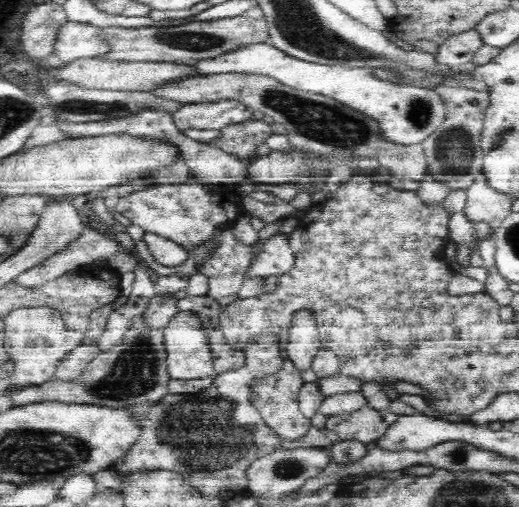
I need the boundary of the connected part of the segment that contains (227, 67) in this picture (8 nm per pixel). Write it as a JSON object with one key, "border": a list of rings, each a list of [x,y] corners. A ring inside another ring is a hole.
{"border":[[[270,44],[266,46],[245,47],[244,50],[235,52],[234,54],[227,54],[217,59],[193,64],[197,69],[205,73],[205,76],[231,72],[262,73],[264,75],[272,75],[275,79],[282,81],[282,83],[306,91],[307,93],[319,94],[335,99],[338,103],[349,107],[349,109],[362,113],[374,120],[376,126],[378,126],[377,132],[381,143],[391,143],[392,145],[401,145],[402,147],[421,144],[433,131],[437,130],[437,127],[440,127],[446,117],[444,102],[435,89],[382,82],[374,77],[370,77],[370,75],[364,75],[364,70],[352,69],[352,67],[328,67],[302,62],[282,54],[282,52],[274,49]]]}

